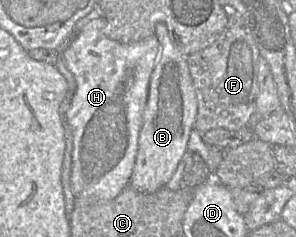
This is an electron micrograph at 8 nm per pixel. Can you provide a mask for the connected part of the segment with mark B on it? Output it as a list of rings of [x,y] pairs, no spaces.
[[[164,23],[156,24],[154,34],[161,46],[161,52],[150,77],[137,156],[129,182],[130,186],[143,193],[155,192],[171,179],[187,151],[189,136],[198,113],[197,96],[187,56],[175,46]]]

